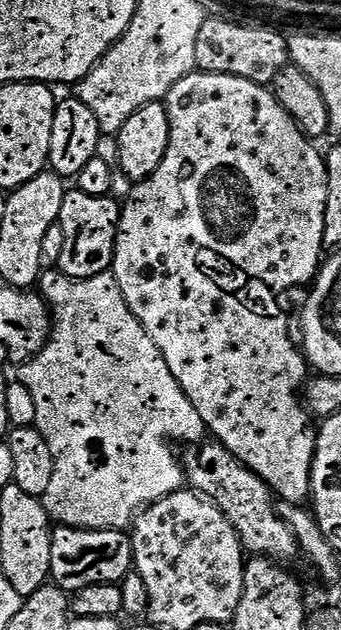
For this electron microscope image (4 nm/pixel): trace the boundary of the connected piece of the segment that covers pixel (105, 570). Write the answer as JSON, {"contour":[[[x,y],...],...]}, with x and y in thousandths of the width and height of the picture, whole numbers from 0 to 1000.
{"contour":[[[164,835],[150,844],[150,919],[182,938],[217,941],[249,929],[352,927],[387,911],[396,886],[384,851],[358,841],[287,843],[246,837]]]}

